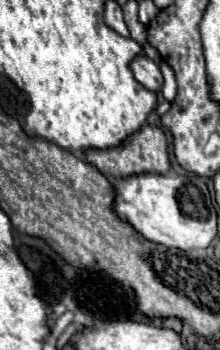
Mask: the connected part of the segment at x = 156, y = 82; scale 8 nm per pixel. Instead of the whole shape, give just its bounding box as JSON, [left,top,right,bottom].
[130,54,162,92]

